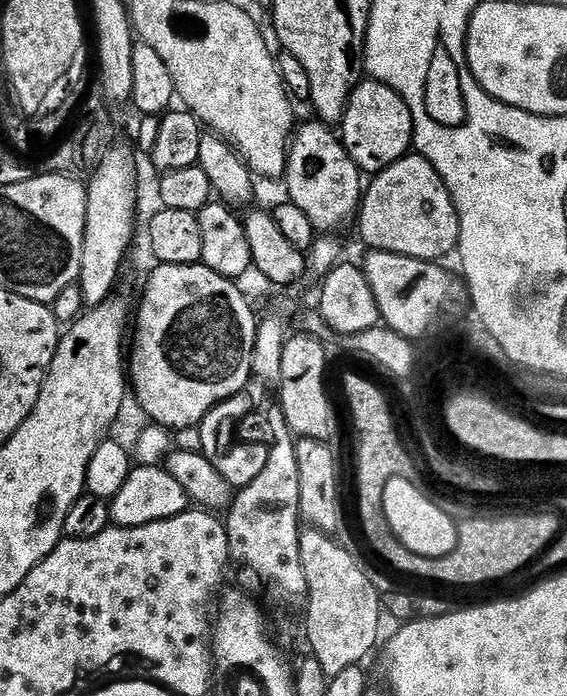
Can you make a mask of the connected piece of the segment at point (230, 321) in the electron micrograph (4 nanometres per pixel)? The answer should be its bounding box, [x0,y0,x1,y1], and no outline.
[130,263,258,430]

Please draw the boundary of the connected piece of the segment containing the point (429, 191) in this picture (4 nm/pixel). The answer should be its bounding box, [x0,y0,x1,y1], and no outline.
[358,154,460,262]

